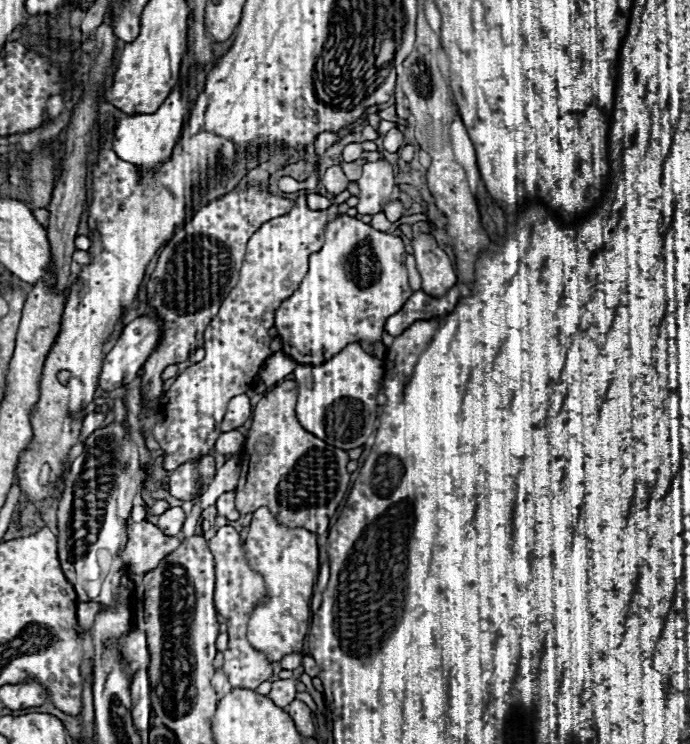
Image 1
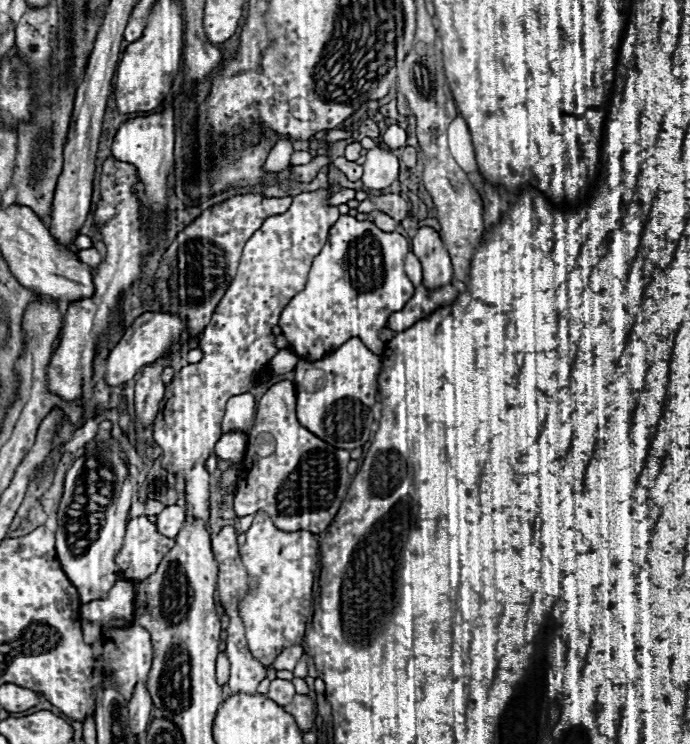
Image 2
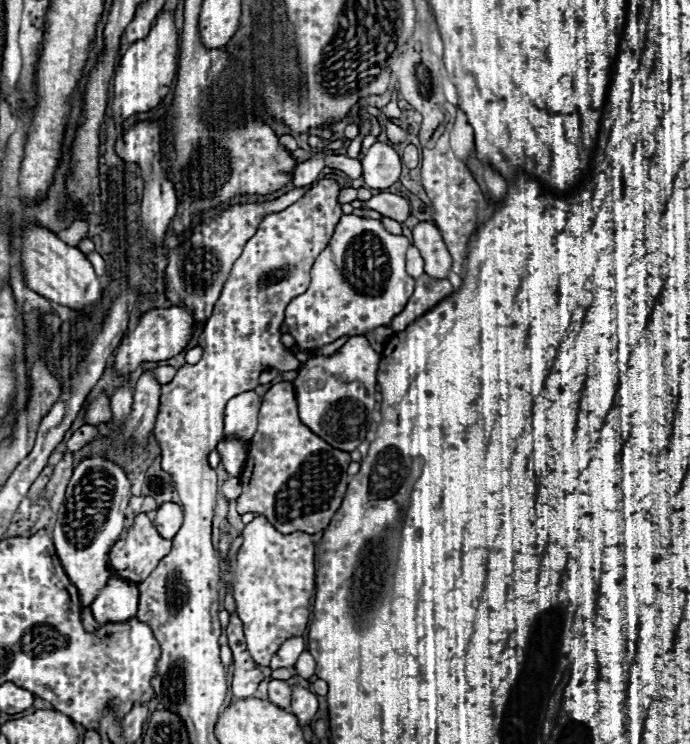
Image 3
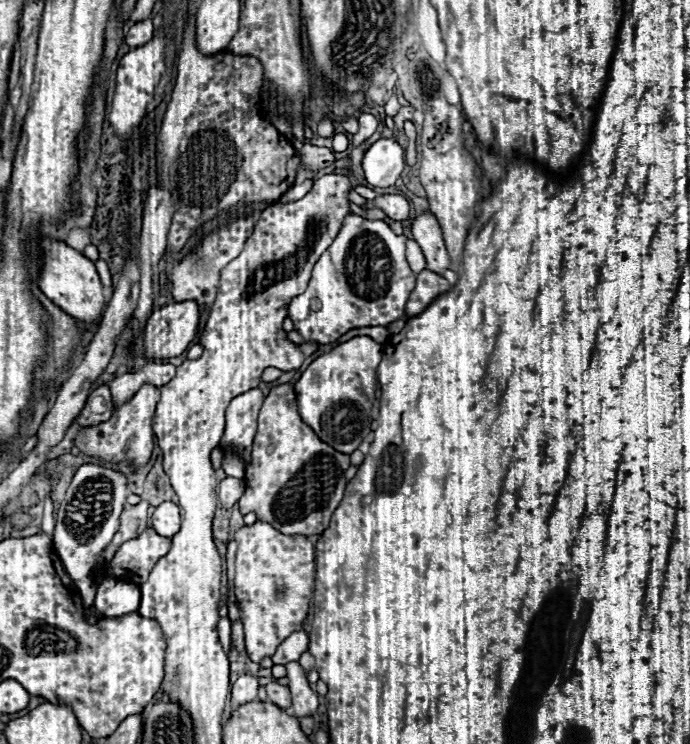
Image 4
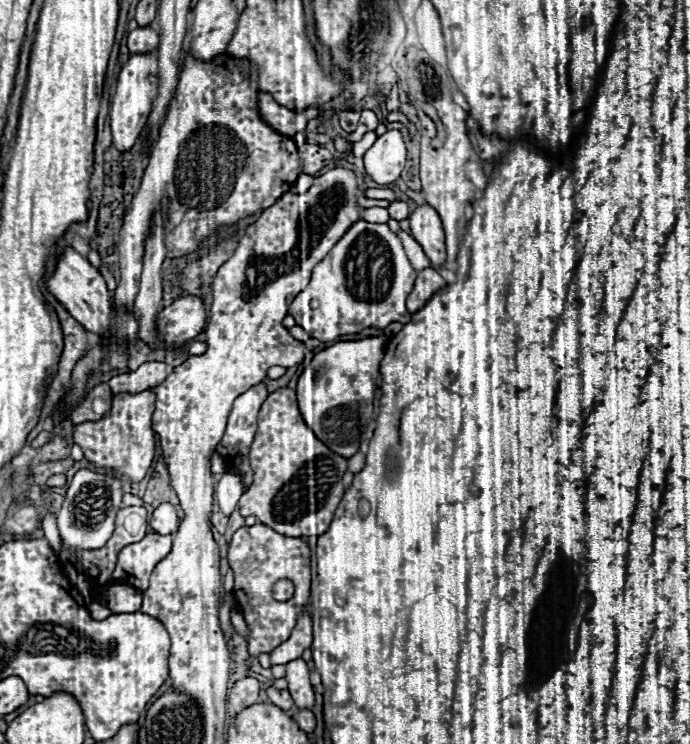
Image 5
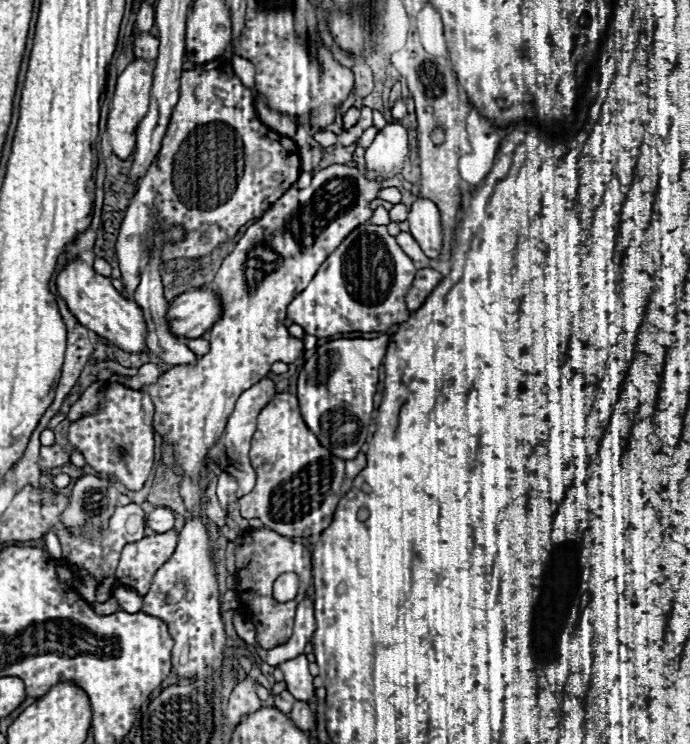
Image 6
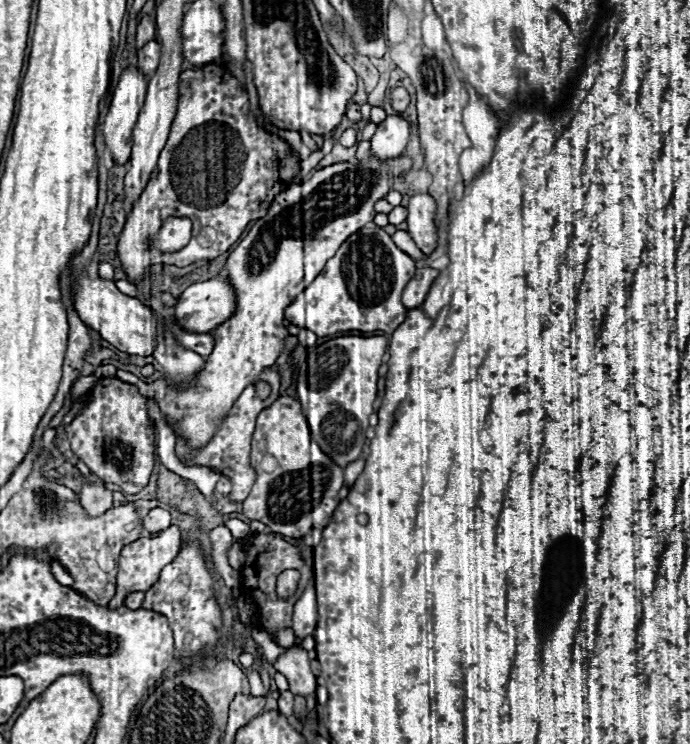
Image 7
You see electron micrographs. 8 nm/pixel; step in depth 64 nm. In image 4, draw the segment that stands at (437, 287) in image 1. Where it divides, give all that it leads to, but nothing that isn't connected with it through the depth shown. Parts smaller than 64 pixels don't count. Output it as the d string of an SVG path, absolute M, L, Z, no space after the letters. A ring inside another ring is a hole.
M422 212L412 220L412 238L420 244L424 256L426 256L426 268L442 274L450 266L450 258L444 246L442 230L432 212Z

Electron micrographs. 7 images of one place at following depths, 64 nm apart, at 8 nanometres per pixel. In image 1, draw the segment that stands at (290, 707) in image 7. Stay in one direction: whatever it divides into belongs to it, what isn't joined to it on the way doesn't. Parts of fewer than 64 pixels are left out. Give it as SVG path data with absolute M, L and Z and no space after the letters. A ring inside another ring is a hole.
M290 678L290 680L274 680L272 690L270 690L268 696L276 706L280 706L280 708L288 706L296 698L296 680L294 678Z

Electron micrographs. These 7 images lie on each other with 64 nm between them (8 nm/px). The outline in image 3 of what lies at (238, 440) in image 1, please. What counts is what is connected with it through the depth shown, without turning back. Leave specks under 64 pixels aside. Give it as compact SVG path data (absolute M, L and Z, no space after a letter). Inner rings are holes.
M226 438L218 444L218 452L226 472L238 478L242 474L242 468L247 459L247 446L244 446L242 442L236 442L234 438Z

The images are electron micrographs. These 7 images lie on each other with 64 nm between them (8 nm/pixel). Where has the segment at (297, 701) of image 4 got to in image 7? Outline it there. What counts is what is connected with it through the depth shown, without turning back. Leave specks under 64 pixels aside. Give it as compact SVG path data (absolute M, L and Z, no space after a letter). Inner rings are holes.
M300 646L288 648L284 654L276 658L274 668L288 678L292 694L308 696L316 690L316 676L310 670L310 658L304 648Z

